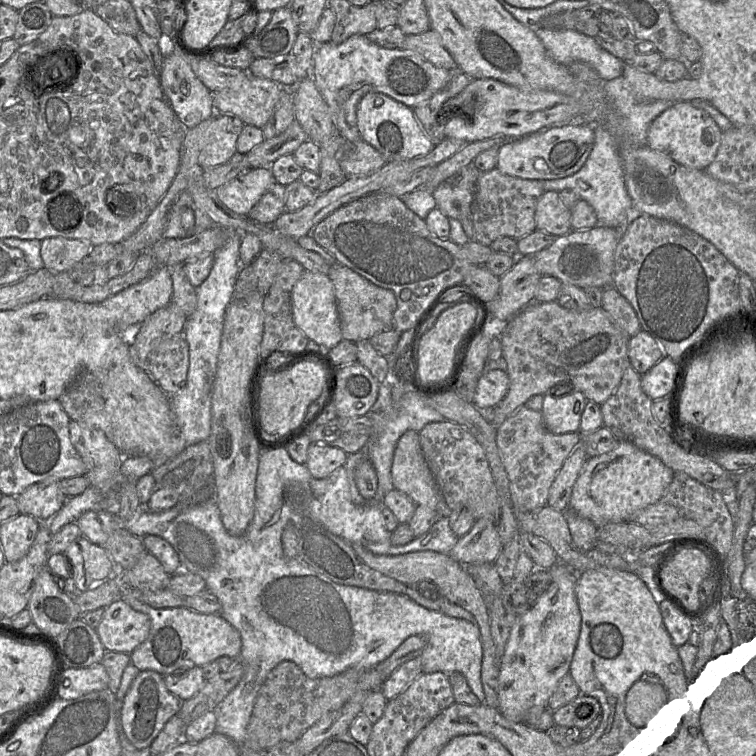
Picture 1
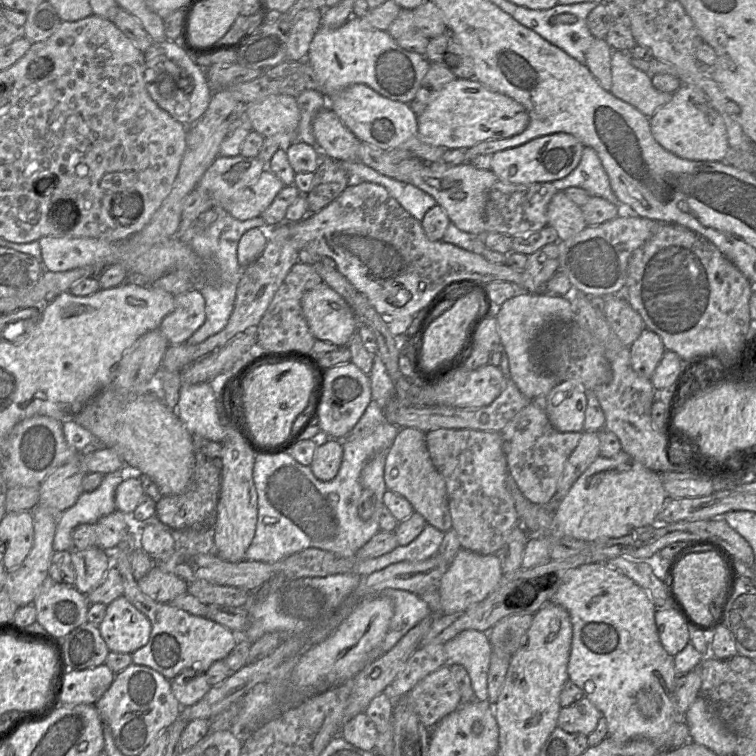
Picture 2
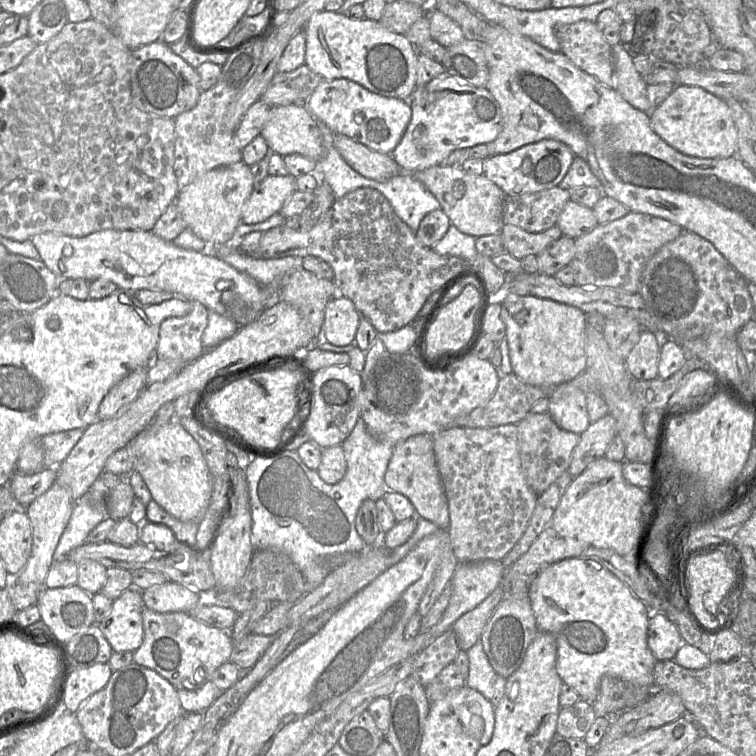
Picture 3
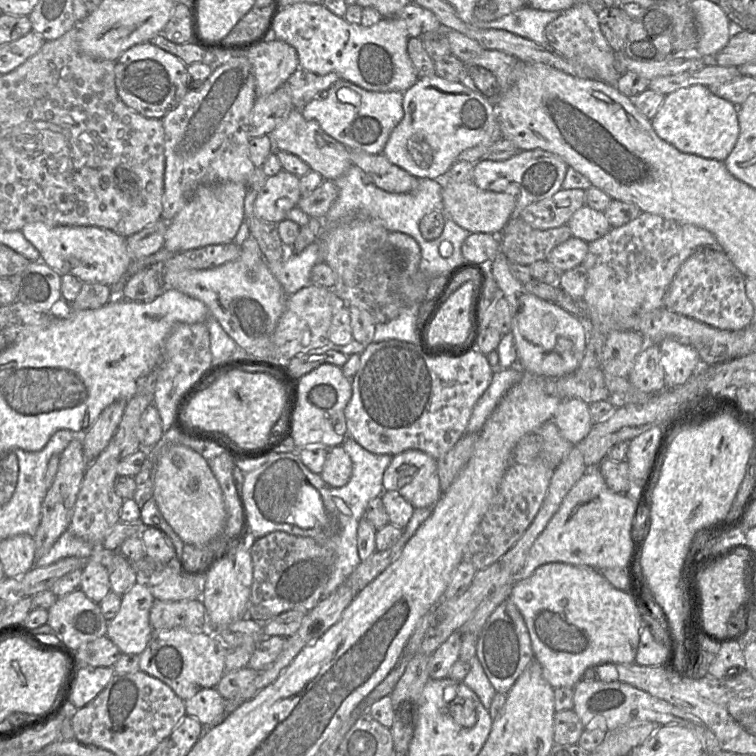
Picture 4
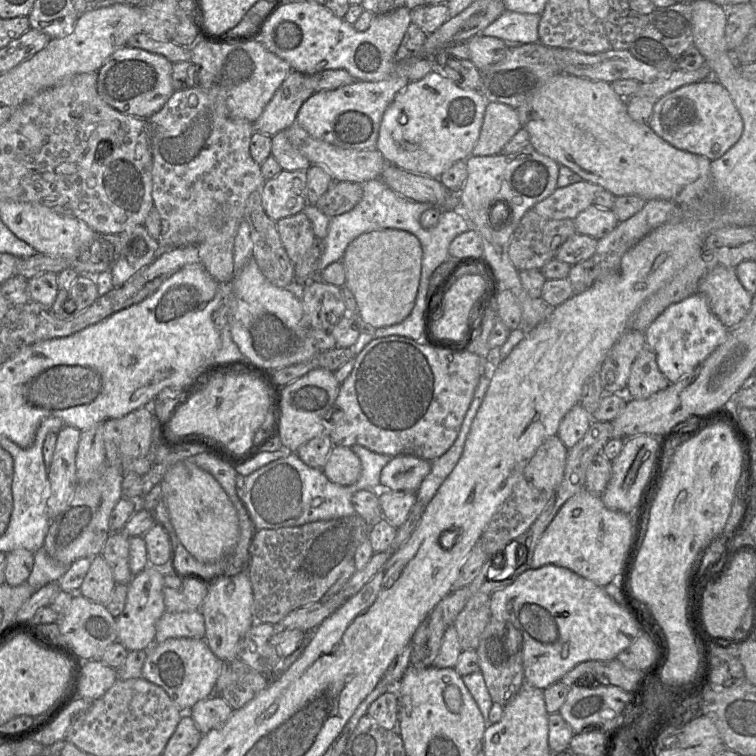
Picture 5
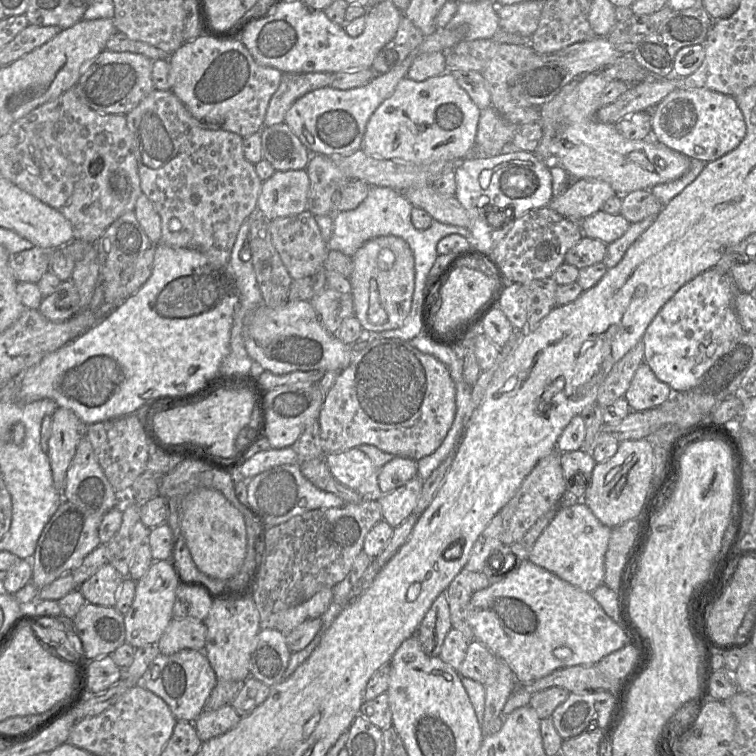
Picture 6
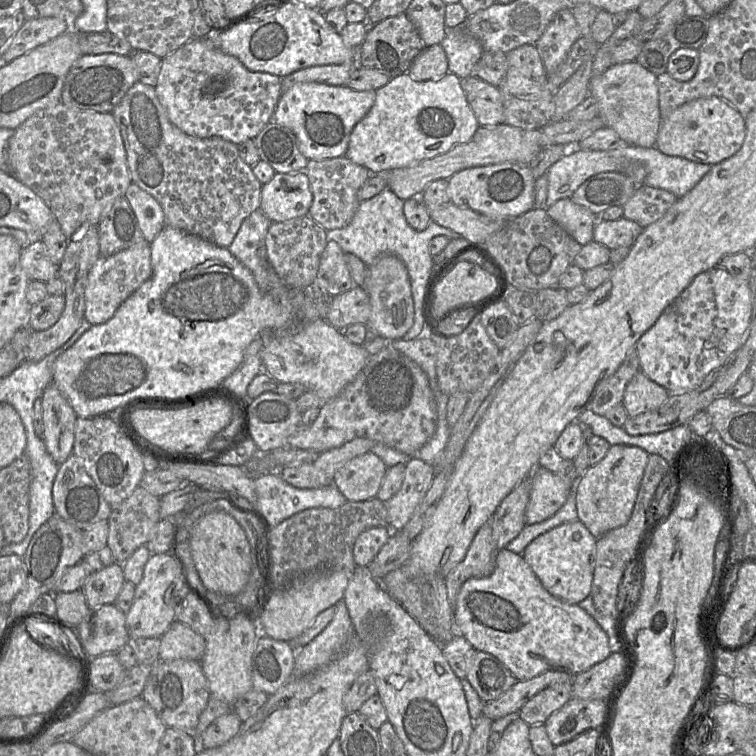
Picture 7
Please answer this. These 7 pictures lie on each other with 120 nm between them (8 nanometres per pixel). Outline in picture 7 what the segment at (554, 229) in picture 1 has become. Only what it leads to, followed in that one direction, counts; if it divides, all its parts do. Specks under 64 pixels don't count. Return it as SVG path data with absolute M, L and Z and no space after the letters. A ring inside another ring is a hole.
M598 217L593 230L593 241L609 250L619 247L631 248L642 231L643 228L640 225L625 217L613 221Z

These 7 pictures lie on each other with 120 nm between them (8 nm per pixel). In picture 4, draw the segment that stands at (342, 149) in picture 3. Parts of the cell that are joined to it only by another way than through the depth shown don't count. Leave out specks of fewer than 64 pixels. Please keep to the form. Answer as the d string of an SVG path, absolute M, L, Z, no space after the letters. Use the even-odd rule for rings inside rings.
M350 150L352 165L359 167L380 189L390 193L407 193L418 185L418 178L392 164L382 153L368 154Z

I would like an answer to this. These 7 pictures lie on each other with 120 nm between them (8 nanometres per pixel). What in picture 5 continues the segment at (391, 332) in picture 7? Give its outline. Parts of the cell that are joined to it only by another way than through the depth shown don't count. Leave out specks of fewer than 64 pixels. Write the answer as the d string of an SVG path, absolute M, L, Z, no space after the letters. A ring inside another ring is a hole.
M386 228L363 233L347 246L341 259L345 268L345 286L353 294L358 307L358 321L376 329L403 321L415 304L420 279L422 247L418 238L405 230Z

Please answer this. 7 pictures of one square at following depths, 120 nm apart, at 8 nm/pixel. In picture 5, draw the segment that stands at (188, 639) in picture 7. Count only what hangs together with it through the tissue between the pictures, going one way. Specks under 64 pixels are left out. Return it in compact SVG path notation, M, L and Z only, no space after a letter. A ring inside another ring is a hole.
M201 610L190 612L165 612L156 623L155 643L170 638L205 640L204 617Z

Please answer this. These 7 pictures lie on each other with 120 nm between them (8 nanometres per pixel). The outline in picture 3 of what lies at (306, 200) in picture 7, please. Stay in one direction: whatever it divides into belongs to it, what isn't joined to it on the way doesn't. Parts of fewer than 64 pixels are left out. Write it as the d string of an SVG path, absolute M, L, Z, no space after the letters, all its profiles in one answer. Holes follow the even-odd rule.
M267 175L254 186L246 201L241 221L246 224L263 222L275 213L279 213L286 200L297 190L296 178L287 175Z

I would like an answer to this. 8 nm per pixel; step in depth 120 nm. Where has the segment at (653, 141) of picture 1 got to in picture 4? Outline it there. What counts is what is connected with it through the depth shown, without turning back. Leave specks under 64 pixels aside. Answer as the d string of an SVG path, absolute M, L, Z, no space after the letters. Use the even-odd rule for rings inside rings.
M701 84L679 88L665 95L650 121L656 134L682 153L718 161L728 157L739 135L737 107Z

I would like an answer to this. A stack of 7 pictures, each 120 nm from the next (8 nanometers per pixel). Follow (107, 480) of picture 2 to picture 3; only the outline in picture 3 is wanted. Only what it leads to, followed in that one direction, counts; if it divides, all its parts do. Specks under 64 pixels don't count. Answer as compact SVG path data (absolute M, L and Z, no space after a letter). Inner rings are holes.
M75 501L70 520L55 549L54 561L67 559L72 550L85 544L88 534L105 518L106 504L102 511L89 502Z

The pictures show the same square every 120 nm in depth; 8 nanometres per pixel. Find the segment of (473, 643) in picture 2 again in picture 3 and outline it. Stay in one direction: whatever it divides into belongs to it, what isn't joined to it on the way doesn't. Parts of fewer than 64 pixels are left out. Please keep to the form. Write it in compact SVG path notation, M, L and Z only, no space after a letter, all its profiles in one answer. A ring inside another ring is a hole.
M481 639L466 652L469 658L469 674L465 681L466 685L477 690L490 700L493 696L494 681L497 673L489 662Z

